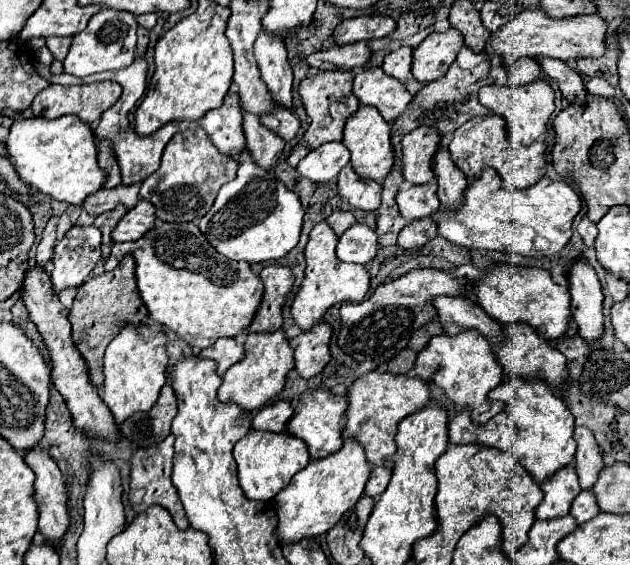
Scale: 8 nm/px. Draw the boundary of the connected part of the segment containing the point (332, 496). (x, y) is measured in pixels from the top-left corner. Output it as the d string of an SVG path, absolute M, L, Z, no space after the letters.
M346 437L340 451L310 461L306 469L296 473L286 489L276 495L274 507L278 515L276 535L282 543L294 543L304 537L316 537L330 531L342 517L344 511L352 509L364 493L364 485L370 479L370 465L364 455L364 447L354 439Z

